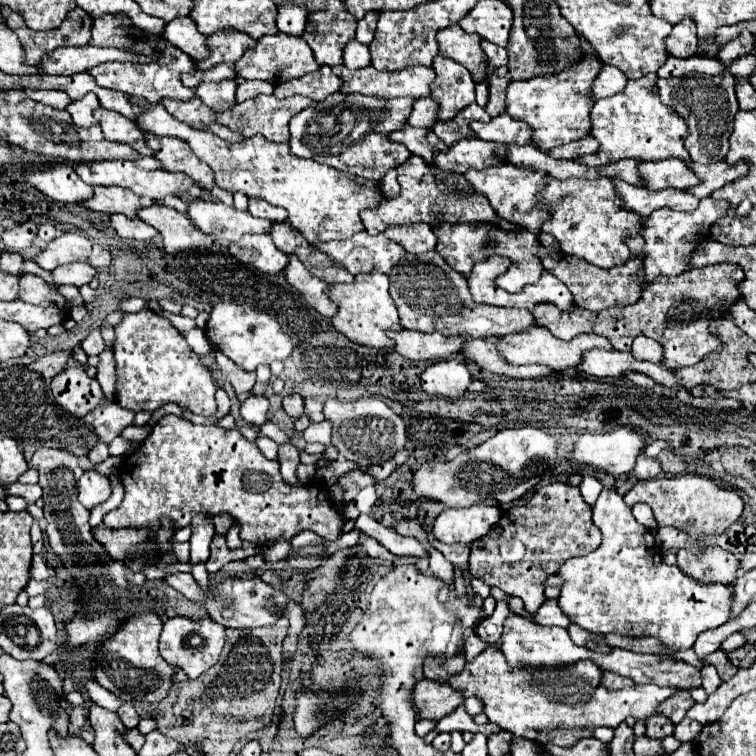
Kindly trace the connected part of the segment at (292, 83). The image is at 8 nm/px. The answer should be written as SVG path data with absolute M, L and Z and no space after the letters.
M324 65L310 75L302 75L298 79L290 79L286 83L276 85L274 95L278 99L292 97L292 95L304 95L314 101L324 101L328 95L340 91L340 87L342 87L340 77L336 77L332 73L332 69L328 65Z

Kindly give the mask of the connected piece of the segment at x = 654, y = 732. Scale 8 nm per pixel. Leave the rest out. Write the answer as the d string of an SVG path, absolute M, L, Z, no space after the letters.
M654 713L646 717L646 735L652 739L662 739L672 735L674 723L668 721L668 717L662 717L662 713Z

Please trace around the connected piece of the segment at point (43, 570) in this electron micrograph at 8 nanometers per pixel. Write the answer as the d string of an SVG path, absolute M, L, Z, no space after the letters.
M34 554L31 562L30 576L36 580L48 579L55 575L54 570L48 568L42 556Z

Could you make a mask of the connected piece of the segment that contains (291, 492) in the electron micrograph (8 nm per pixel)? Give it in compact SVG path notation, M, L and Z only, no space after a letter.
M178 415L162 417L150 435L142 441L140 449L126 457L122 463L120 479L126 489L124 501L120 507L104 515L104 525L108 529L148 529L156 533L160 529L160 521L168 517L174 529L190 525L194 515L220 515L228 513L240 525L240 539L256 545L268 545L272 541L288 541L296 533L310 529L324 537L326 541L336 541L340 537L340 529L344 525L342 513L336 511L328 489L324 485L310 485L310 487L290 487L280 477L278 461L270 461L262 455L256 443L250 443L238 429L226 431L218 425L194 425L188 419Z

